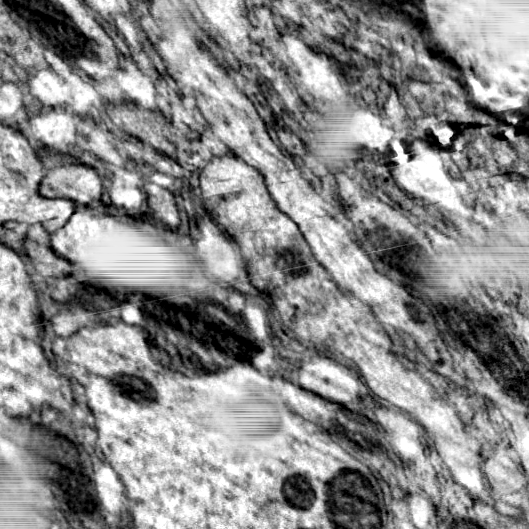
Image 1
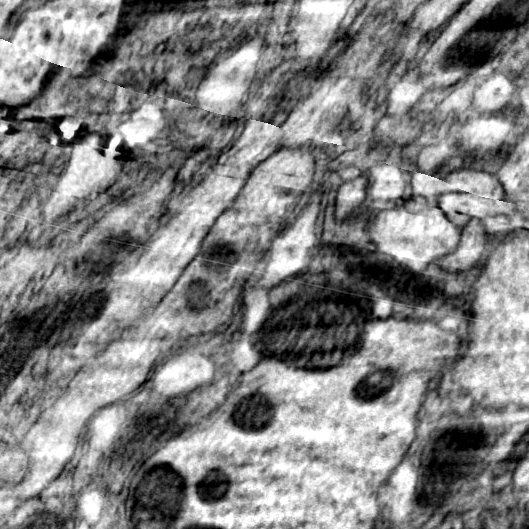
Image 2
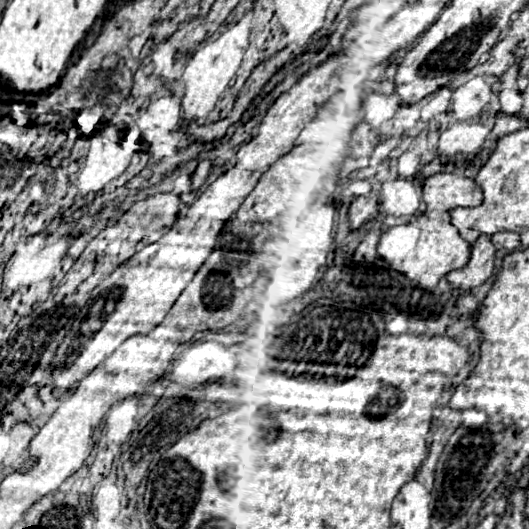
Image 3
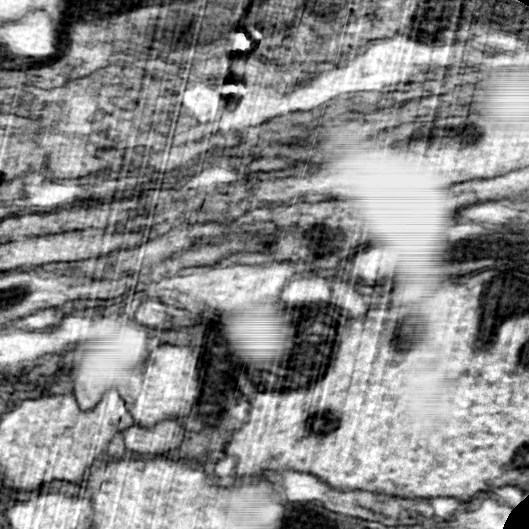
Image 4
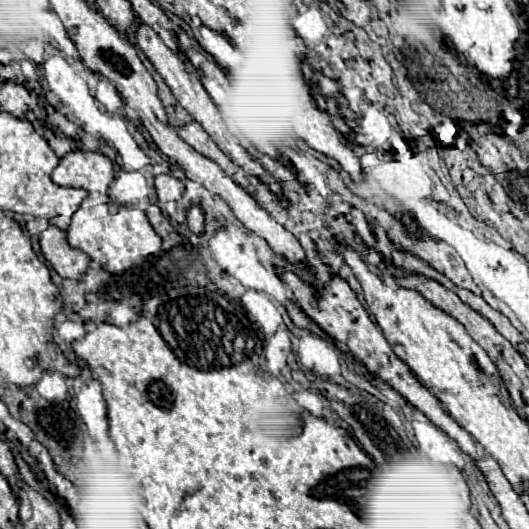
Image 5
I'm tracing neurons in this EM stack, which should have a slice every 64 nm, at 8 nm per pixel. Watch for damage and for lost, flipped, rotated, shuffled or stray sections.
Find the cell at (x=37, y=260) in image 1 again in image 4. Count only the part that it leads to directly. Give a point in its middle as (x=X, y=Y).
(x=168, y=434)

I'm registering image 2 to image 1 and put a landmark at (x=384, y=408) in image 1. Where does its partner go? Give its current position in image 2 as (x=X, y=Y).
(x=128, y=403)

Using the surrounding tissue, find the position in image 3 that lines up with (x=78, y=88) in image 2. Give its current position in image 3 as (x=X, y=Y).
(x=97, y=81)

